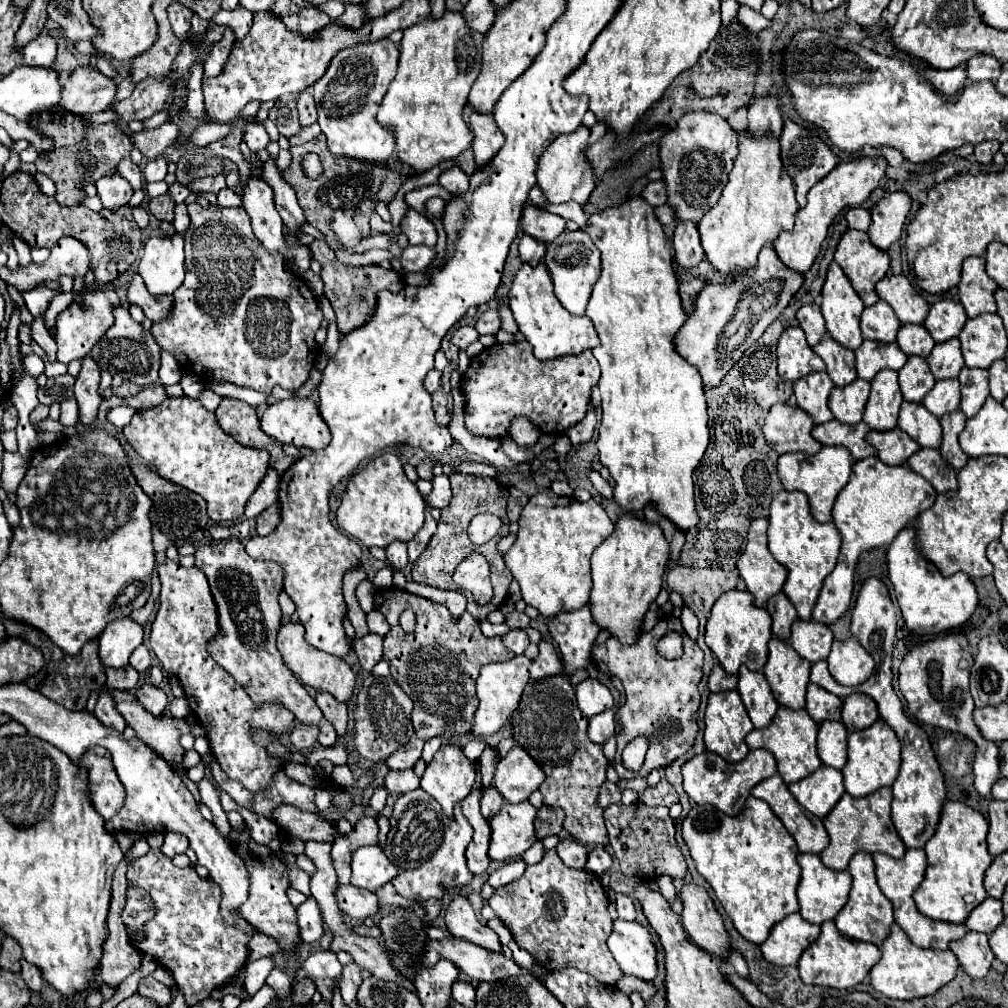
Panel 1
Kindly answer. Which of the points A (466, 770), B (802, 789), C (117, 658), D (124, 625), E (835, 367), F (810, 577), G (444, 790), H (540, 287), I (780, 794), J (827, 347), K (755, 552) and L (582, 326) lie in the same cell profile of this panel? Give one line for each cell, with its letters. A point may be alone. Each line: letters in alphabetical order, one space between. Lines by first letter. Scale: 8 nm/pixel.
A G
B
C D
E J
F
H L
I
K

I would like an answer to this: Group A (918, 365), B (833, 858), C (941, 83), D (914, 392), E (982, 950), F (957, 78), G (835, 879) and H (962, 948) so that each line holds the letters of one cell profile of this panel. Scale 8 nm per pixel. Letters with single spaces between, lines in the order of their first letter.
A D
B
C F
E H
G

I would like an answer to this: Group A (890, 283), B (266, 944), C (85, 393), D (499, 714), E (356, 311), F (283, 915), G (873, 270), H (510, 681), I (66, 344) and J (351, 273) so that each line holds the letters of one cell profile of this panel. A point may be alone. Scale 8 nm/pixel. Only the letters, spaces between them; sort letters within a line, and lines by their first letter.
A
B
C
D H
E J
F
G
I

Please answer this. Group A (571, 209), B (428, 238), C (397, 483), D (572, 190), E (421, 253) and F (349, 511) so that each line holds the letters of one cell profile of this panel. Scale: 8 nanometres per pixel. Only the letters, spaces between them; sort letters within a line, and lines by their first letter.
A
B
C F
D
E

